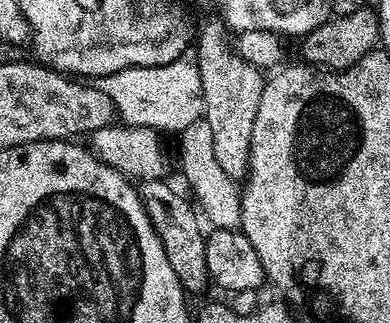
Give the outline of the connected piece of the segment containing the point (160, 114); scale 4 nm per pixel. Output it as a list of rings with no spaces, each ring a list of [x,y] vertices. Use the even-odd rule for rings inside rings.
[[[192,55],[181,56],[175,62],[163,66],[128,68],[115,74],[96,77],[95,86],[107,98],[111,98],[114,113],[124,123],[153,128],[162,134],[180,134],[203,116],[204,94],[199,78],[199,66]]]

